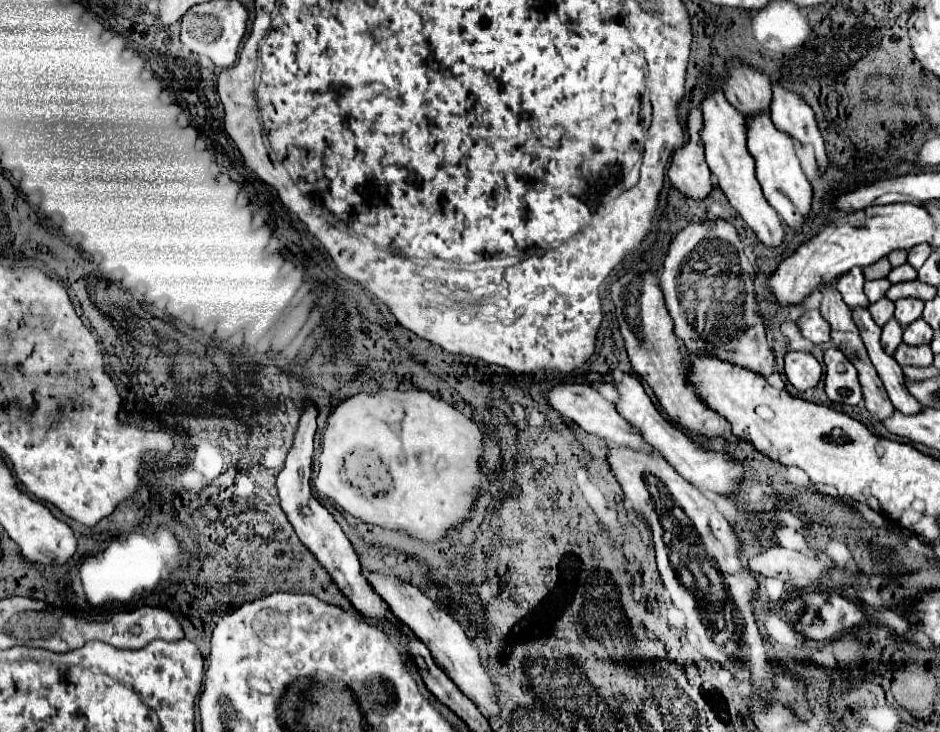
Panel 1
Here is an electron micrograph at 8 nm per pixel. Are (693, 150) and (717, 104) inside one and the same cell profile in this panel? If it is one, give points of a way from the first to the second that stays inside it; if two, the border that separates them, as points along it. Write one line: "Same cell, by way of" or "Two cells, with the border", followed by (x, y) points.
Two cells, with the border (700, 109), (704, 120), (703, 131), (700, 135), (705, 147), (705, 158), (708, 167), (713, 173), (716, 187)

